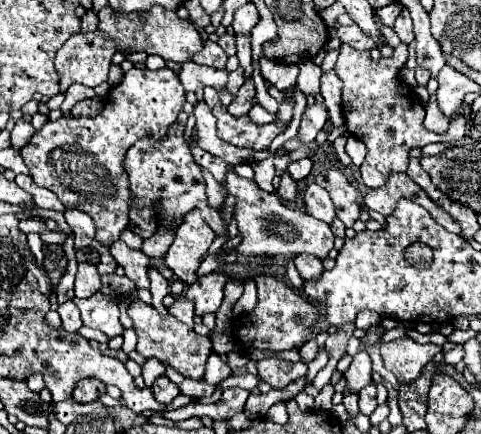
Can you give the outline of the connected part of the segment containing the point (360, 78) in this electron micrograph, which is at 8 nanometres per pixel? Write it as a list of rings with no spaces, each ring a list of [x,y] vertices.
[[[341,44],[339,58],[335,64],[337,76],[343,80],[343,116],[345,124],[357,140],[365,142],[367,158],[359,166],[361,178],[369,188],[381,188],[393,172],[405,172],[409,162],[411,148],[423,148],[430,143],[454,143],[465,136],[465,118],[457,116],[450,122],[446,134],[438,135],[425,130],[423,126],[423,104],[411,92],[409,100],[409,86],[399,80],[397,70],[405,66],[407,60],[407,44],[399,44],[391,58],[373,60],[371,52],[355,50],[351,46]]]

